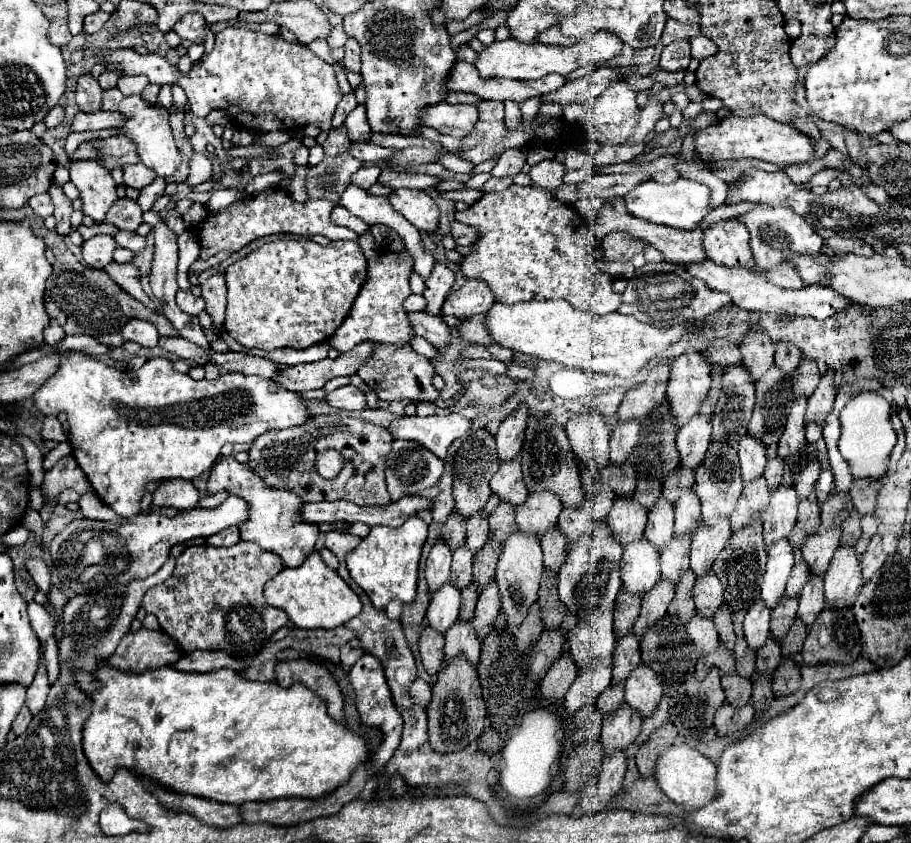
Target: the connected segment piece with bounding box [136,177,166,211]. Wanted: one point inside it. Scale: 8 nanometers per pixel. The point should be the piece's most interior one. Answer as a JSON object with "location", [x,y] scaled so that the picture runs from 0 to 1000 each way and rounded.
{"location":[162,231]}

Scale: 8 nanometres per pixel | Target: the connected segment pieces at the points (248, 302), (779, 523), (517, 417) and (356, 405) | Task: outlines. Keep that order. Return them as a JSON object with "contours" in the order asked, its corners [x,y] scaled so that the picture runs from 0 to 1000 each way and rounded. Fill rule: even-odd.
{"contours":[[[[338,284],[290,288],[248,319],[250,367],[246,388],[272,414],[338,414],[360,405],[384,371],[402,333],[402,305],[391,286],[362,286],[358,293]]],[[[856,575],[847,590],[841,609],[836,611],[839,623],[839,647],[845,649],[845,644],[852,644],[854,639],[865,639],[869,632],[869,625],[874,623],[874,609],[876,609],[876,590],[869,578]]],[[[571,480],[569,488],[564,488],[555,499],[549,502],[549,509],[544,516],[544,537],[549,547],[566,544],[571,540],[577,499],[580,499],[580,485],[577,480]]],[[[380,457],[373,459],[364,466],[360,466],[356,471],[356,476],[369,485],[378,485],[378,488],[395,488],[402,485],[402,471],[395,461],[391,461],[389,457]]]]}

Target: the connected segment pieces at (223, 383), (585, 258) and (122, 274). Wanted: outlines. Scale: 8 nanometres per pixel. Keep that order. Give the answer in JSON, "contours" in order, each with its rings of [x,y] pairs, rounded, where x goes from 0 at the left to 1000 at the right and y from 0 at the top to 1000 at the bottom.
{"contours":[[[[90,419],[68,423],[64,442],[37,466],[37,476],[48,492],[64,492],[66,488],[75,492],[77,526],[83,533],[81,542],[88,556],[94,561],[97,573],[101,573],[103,585],[132,613],[154,609],[154,592],[165,571],[180,571],[184,566],[211,571],[224,559],[231,559],[246,526],[277,526],[296,509],[316,509],[338,497],[332,469],[314,464],[296,454],[296,450],[248,442],[237,452],[213,452],[191,440],[189,428],[178,423],[162,426],[151,440],[130,440]]],[[[613,189],[593,191],[582,200],[586,219],[531,229],[527,238],[501,253],[503,262],[527,272],[527,284],[518,291],[520,300],[509,305],[505,319],[514,331],[529,331],[547,359],[621,355],[634,367],[665,374],[681,364],[683,350],[672,345],[672,329],[659,324],[648,302],[652,274],[639,274],[641,260],[632,248],[606,231],[619,205],[621,198]]],[[[123,310],[123,312],[119,312],[119,314],[114,317],[114,321],[116,321],[119,326],[123,326],[125,333],[132,336],[132,340],[141,345],[141,350],[145,350],[147,355],[151,355],[151,357],[158,359],[160,364],[167,364],[169,369],[173,369],[169,359],[162,355],[162,350],[158,348],[156,338],[154,338],[154,321],[151,321],[145,312],[132,314],[132,312],[125,312],[125,310]]]]}

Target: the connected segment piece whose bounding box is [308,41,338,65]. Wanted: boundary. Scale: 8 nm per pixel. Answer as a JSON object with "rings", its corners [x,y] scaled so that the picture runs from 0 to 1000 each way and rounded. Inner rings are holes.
{"rings":[[[347,49],[347,51],[340,51],[338,56],[340,56],[342,60],[347,60],[347,65],[349,65],[351,70],[356,70],[356,72],[360,72],[360,75],[364,77],[371,75],[371,72],[364,68],[362,56],[360,56],[360,51],[358,51],[358,49]]]}

